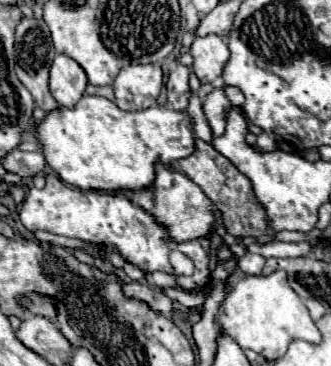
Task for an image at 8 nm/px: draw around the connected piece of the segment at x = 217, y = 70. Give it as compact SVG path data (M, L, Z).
M209 34L205 38L195 38L191 44L191 56L193 56L193 72L197 78L205 82L213 82L221 76L225 62L229 60L229 50L225 40L221 40L215 34Z

